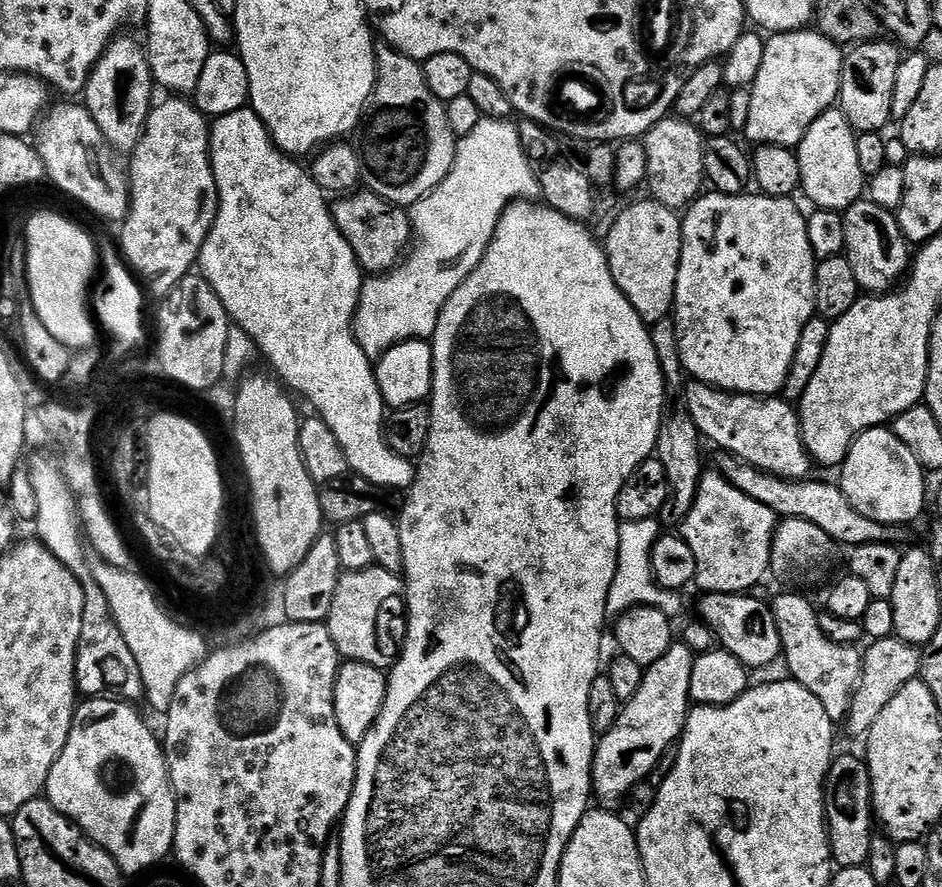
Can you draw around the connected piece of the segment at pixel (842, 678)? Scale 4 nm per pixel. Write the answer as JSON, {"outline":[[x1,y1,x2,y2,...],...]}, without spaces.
{"outline":[[788,590,785,596,778,597,770,604,778,634,781,635,782,664,788,668,787,675,791,679,806,686,806,690,810,690,810,694,814,694,814,698,822,702,832,721,847,721,852,699,856,696,856,687,860,684,864,670,863,653,851,645,830,642,830,638,826,638,826,634,820,629,820,616,812,609,811,602,792,592,795,591]]}

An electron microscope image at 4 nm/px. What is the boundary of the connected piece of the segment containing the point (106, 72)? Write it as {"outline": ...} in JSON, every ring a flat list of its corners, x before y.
{"outline":[[119,35,109,44,104,57,96,64,83,90,82,104,98,124,98,130,102,130,106,142,117,153,131,154,136,151,138,142,148,129,148,120,152,117,154,107,152,91,157,91,158,85,152,76,145,45,141,41,139,44,132,36,124,35]]}

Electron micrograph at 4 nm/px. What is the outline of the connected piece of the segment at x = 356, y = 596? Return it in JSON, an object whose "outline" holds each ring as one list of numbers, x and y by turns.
{"outline":[[377,566,367,568,365,572,344,572,338,590,334,590,326,627,344,660,357,660,391,670,400,659,404,638,408,635,405,581]]}

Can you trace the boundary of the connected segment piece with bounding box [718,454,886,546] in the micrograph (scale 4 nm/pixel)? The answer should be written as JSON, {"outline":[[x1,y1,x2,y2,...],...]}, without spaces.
{"outline":[[724,454,719,458,721,459,720,465,718,465,720,475,726,477,738,490,742,490,742,494,762,502,762,506,770,506,770,510,774,510,777,517,802,519,813,523,840,546,842,544,855,546,857,544,885,543,885,525,858,514,858,510,854,510,854,506,850,506,850,502,835,483,818,484,812,480,813,478,807,479,805,482,785,482,763,472,757,472,756,469,737,460,734,456]]}

